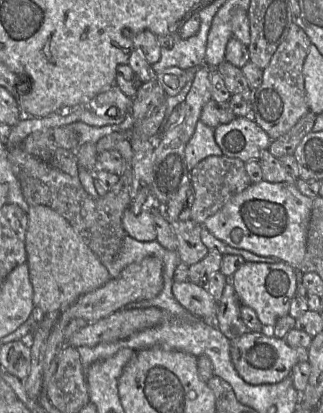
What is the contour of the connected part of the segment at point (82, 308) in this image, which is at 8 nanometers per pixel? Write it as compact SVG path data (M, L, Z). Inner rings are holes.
M145 257L140 261L126 266L118 277L111 278L98 289L81 296L75 303L62 310L59 315L59 325L67 326L75 318L81 318L88 323L95 322L123 309L127 304L149 300L156 297L163 288L163 264L157 257Z

